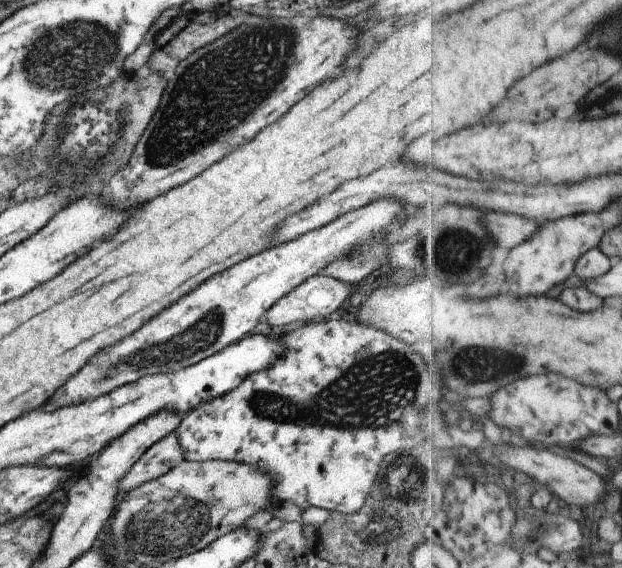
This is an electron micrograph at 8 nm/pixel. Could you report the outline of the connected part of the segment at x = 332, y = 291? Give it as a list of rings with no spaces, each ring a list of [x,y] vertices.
[[[317,274],[304,280],[297,288],[282,296],[264,312],[263,320],[271,326],[287,326],[293,322],[326,321],[341,307],[347,307],[349,298],[358,287],[349,286],[337,279]]]

